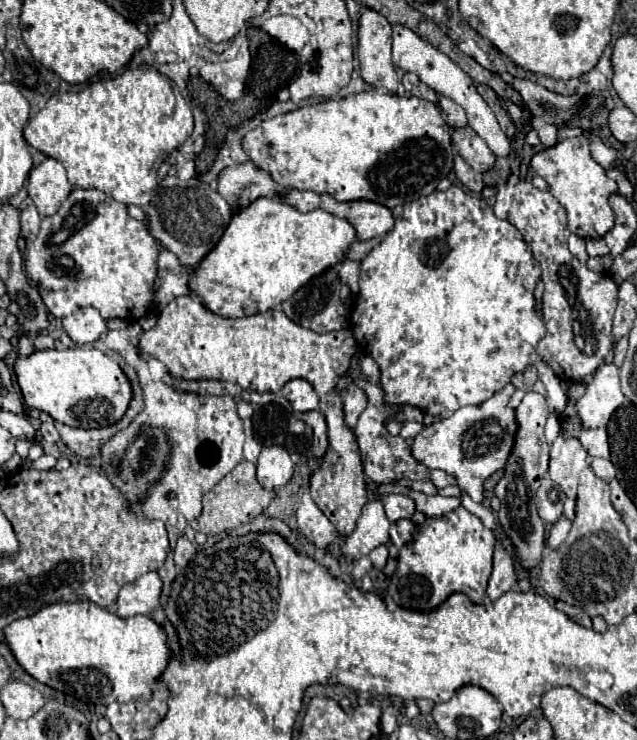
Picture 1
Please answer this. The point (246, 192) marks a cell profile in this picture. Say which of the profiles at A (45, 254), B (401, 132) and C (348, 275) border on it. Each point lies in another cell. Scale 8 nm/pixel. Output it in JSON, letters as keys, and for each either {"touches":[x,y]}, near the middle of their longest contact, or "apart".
{"A":"apart","B":{"touches":[267,171]},"C":"apart"}

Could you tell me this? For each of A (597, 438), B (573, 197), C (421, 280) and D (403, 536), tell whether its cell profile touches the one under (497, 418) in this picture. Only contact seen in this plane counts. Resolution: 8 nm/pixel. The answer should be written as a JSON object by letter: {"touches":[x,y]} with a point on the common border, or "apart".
{"A":"apart","B":"apart","C":{"touches":[474,404]},"D":"apart"}

